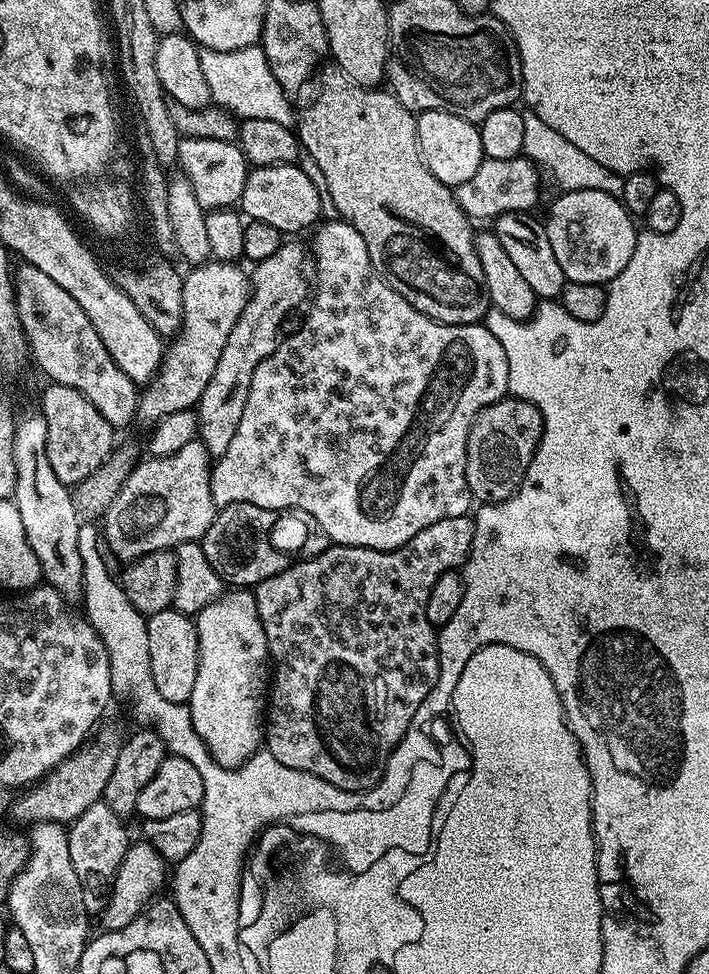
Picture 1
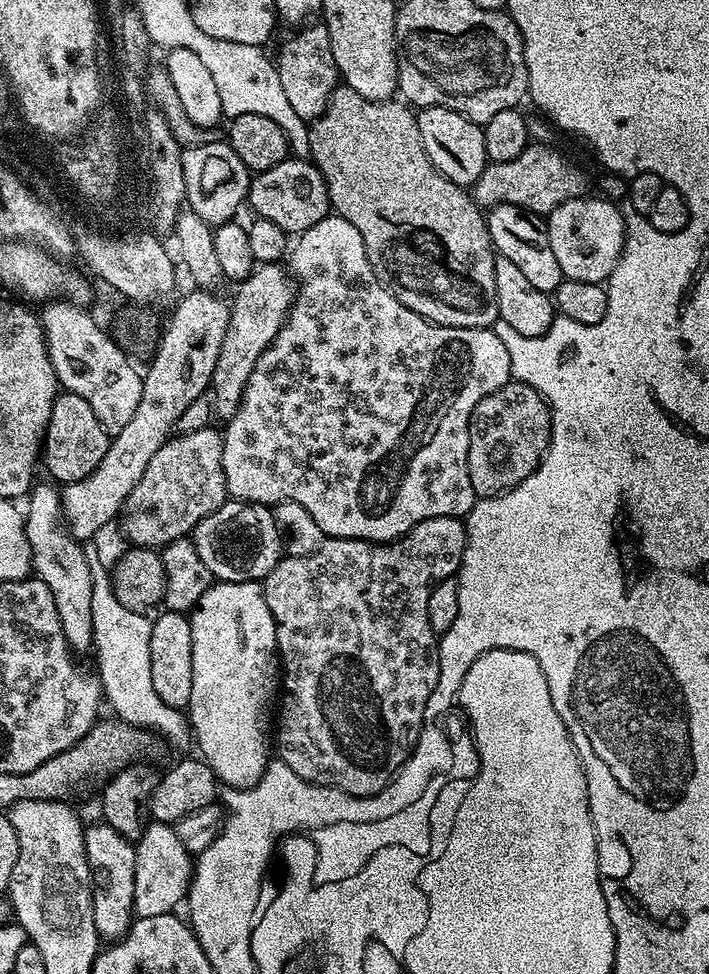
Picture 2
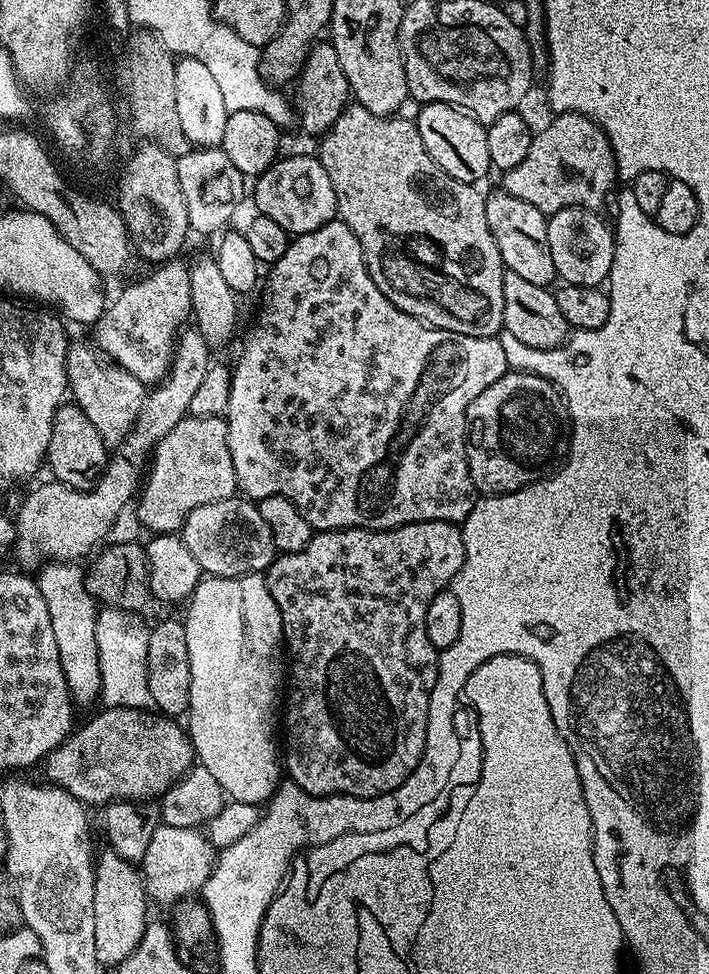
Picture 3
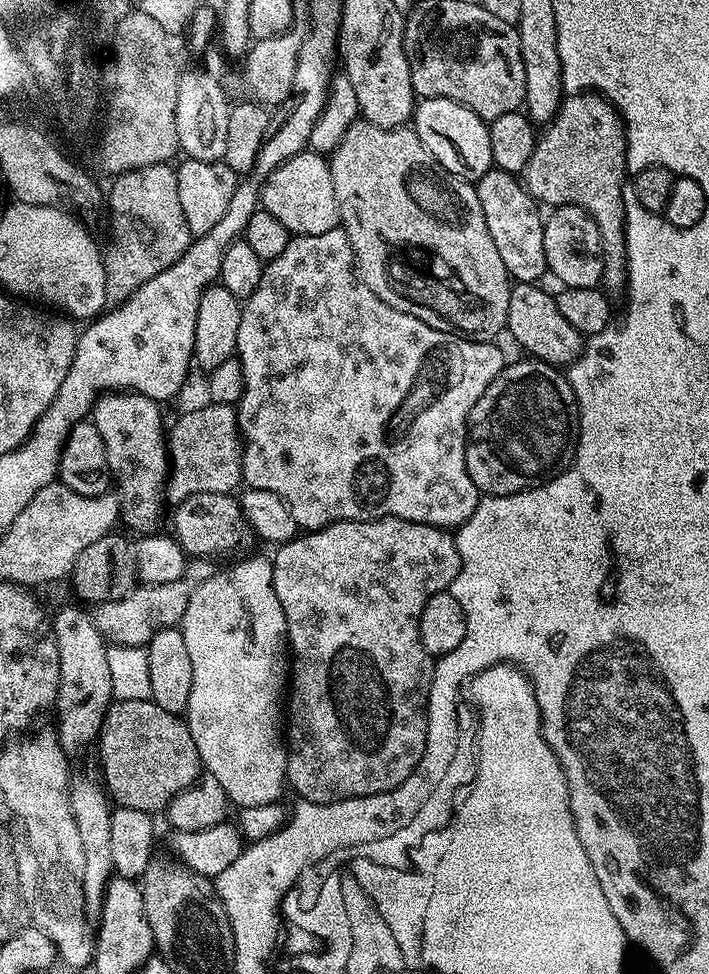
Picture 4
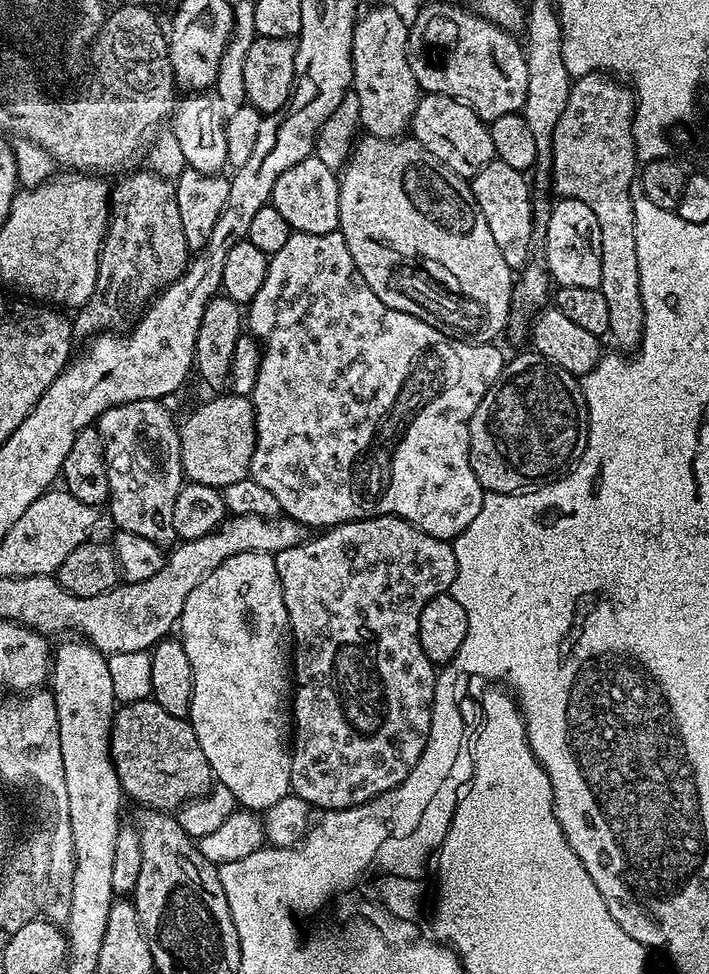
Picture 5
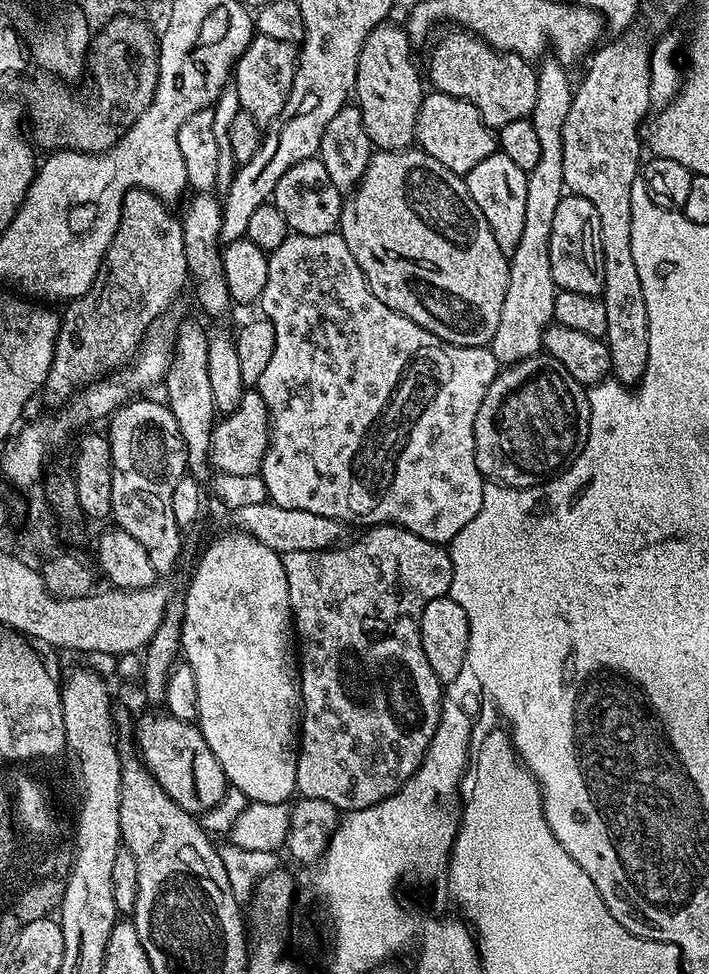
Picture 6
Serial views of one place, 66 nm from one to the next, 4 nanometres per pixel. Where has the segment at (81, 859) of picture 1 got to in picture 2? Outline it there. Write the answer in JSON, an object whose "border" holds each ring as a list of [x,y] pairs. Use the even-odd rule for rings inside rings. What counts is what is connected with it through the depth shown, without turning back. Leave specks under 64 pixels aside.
{"border":[[[97,822],[88,824],[84,830],[86,858],[92,875],[92,905],[94,906],[94,926],[101,941],[115,942],[125,936],[132,924],[134,913],[134,858],[136,850],[114,826]]]}

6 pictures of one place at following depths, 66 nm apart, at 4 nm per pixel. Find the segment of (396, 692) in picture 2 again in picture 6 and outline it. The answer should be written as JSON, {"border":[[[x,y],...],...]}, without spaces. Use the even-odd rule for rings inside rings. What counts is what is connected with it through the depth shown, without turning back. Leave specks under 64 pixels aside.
{"border":[[[377,524],[367,529],[349,548],[337,546],[326,550],[294,550],[283,553],[286,570],[286,586],[290,590],[290,606],[294,621],[294,635],[298,641],[298,675],[300,678],[300,698],[302,701],[302,727],[298,732],[296,754],[296,792],[301,797],[322,798],[337,810],[345,813],[361,812],[366,806],[374,806],[393,796],[418,770],[442,711],[442,681],[430,670],[430,662],[422,650],[420,619],[422,610],[434,602],[434,598],[448,595],[452,581],[452,557],[443,544],[435,544],[399,524]]]}

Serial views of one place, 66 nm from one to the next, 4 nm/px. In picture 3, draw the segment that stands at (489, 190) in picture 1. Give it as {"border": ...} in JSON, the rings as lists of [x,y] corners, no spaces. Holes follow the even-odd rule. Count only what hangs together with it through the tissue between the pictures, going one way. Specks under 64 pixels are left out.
{"border":[[[562,112],[551,118],[552,124],[546,125],[541,132],[539,129],[533,135],[526,158],[522,158],[522,162],[518,162],[518,166],[514,166],[509,172],[503,173],[503,191],[514,194],[514,198],[522,198],[522,202],[530,202],[534,210],[543,212],[547,217],[567,208],[603,209],[604,199],[611,194],[612,187],[618,183],[616,159],[608,136],[603,128],[598,127],[581,112]]]}

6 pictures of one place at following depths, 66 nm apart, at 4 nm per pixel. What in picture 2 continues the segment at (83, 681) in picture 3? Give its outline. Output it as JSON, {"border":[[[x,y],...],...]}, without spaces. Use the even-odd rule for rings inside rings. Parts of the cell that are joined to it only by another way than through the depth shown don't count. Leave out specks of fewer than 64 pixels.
{"border":[[[52,482],[47,483],[37,483],[26,497],[28,512],[26,508],[24,529],[32,551],[32,572],[35,579],[46,582],[46,586],[50,586],[50,594],[54,594],[54,606],[58,606],[58,618],[62,621],[62,634],[66,634],[66,642],[73,653],[81,654],[80,652],[89,651],[92,648],[92,615],[90,614],[92,575],[88,565],[88,552],[80,549],[83,548],[81,541],[77,540],[66,527],[64,507],[60,504],[57,485]]]}

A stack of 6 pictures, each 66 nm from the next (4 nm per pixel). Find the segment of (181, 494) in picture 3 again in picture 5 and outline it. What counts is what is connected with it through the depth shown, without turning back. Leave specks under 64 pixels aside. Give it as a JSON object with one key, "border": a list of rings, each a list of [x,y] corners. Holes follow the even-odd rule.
{"border":[[[216,394],[212,397],[214,397],[213,400],[198,405],[185,418],[184,424],[182,420],[179,425],[180,453],[182,454],[182,470],[189,481],[222,490],[234,482],[249,479],[254,450],[256,449],[256,411],[251,399],[247,396]]]}

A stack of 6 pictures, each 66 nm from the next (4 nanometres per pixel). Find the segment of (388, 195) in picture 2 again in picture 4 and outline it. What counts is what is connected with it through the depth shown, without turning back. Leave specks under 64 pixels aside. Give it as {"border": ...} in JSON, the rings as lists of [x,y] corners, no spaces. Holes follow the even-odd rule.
{"border":[[[357,118],[350,126],[350,130],[342,134],[342,142],[338,142],[336,149],[330,153],[328,165],[330,166],[330,178],[334,178],[334,198],[340,203],[340,224],[348,236],[352,253],[356,255],[356,267],[360,269],[360,276],[366,282],[366,286],[370,286],[370,290],[374,290],[374,294],[378,294],[382,302],[394,306],[394,310],[402,310],[426,322],[426,326],[434,330],[442,330],[455,336],[467,336],[469,340],[477,342],[491,341],[496,338],[492,336],[505,331],[513,281],[498,254],[498,249],[494,246],[494,238],[490,238],[486,230],[486,217],[482,214],[482,202],[478,202],[478,194],[469,181],[450,174],[450,170],[442,167],[428,153],[426,146],[422,146],[422,142],[411,127],[379,128],[363,118]]]}

